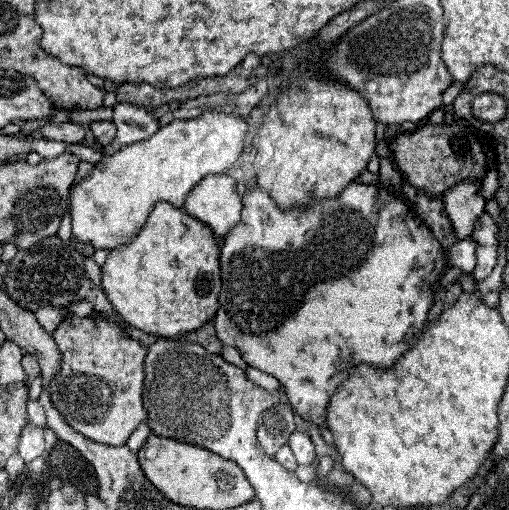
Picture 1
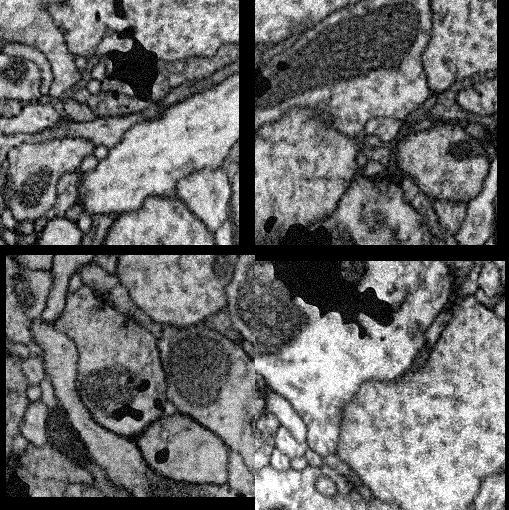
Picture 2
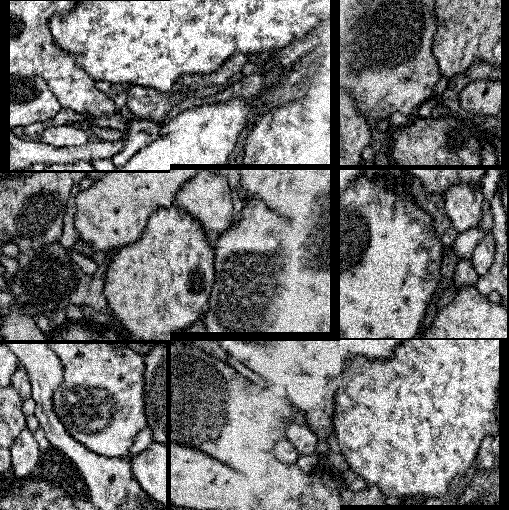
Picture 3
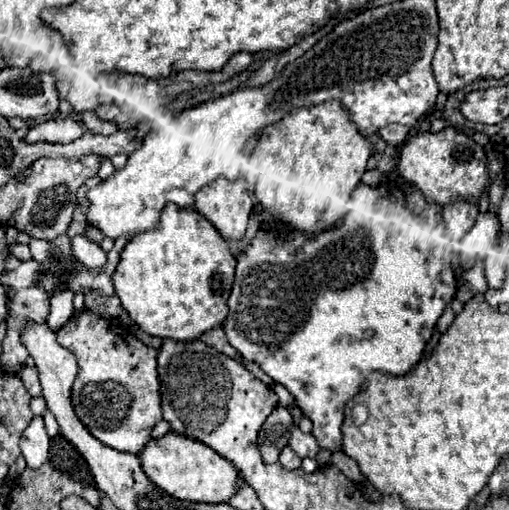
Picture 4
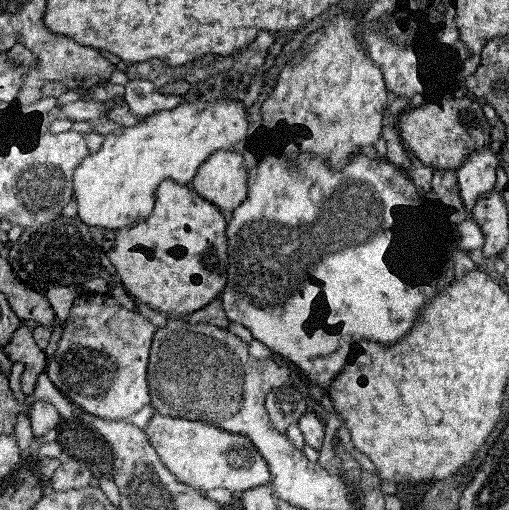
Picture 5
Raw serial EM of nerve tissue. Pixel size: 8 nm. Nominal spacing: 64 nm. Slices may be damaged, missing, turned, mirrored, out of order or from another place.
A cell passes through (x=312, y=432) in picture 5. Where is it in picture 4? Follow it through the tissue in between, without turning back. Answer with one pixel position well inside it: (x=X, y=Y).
(x=305, y=445)

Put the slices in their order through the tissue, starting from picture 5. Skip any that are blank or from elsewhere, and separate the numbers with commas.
5, 1, 3, 4, 2

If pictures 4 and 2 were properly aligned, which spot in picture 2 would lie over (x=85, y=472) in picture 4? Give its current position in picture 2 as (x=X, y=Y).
(x=85, y=457)

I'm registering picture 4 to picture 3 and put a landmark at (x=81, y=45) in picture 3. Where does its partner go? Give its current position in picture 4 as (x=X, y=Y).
(x=67, y=38)

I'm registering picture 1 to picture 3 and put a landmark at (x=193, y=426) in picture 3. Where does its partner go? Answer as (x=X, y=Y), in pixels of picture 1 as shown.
(x=194, y=420)

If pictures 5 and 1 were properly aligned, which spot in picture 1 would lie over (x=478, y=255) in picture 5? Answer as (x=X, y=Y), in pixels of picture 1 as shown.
(x=468, y=276)

